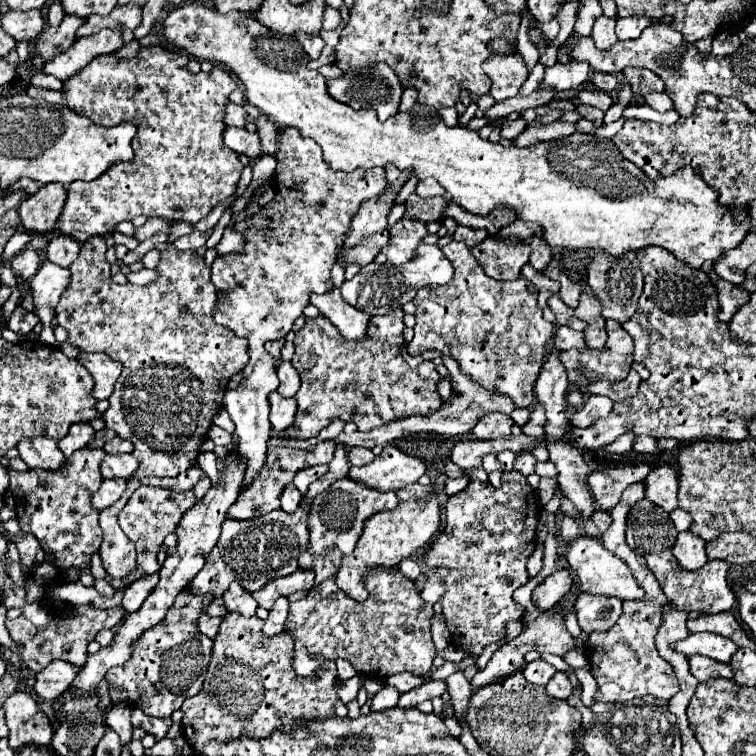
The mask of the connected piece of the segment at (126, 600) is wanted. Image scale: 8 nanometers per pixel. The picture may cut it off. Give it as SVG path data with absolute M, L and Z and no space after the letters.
M153 574L153 576L145 576L145 578L139 578L135 582L131 582L127 588L125 588L125 596L123 596L123 608L131 614L131 612L137 612L141 608L141 604L145 602L145 598L153 592L153 588L157 586L157 580L159 576Z

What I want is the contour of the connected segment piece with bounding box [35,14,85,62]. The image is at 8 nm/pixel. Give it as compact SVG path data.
M65 14L61 26L57 26L57 28L47 26L47 30L43 30L43 34L39 34L35 41L35 52L41 55L43 62L49 62L55 54L65 52L77 40L75 32L83 24L85 24L85 18Z

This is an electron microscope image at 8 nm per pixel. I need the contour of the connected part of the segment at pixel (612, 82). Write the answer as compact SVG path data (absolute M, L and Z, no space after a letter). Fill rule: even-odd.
M593 72L591 84L597 86L597 90L613 92L615 86L617 86L617 78L615 78L615 76L609 76L609 74L603 74L603 72Z

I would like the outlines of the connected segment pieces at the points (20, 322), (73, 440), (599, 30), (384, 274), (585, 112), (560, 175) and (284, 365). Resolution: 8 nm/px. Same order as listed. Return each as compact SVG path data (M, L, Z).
M17 306L15 312L13 312L13 316L11 316L11 320L9 320L9 324L7 324L7 328L13 330L15 334L27 336L35 328L37 322L39 322L39 318L33 312L27 312L21 306Z
M81 422L81 424L71 426L69 434L67 434L65 438L61 438L61 440L57 442L57 446L59 446L59 450L61 450L65 456L71 456L75 450L87 446L87 444L93 440L93 436L95 436L93 426L87 424L87 422Z
M599 16L593 24L593 32L591 38L595 40L595 46L599 50L607 50L617 42L615 36L615 18L607 18L607 16Z
M419 244L419 246L417 246L417 252L415 252L415 258L411 260L411 264L395 266L395 264L391 264L391 262L385 262L385 264L371 262L369 266L363 266L363 268L355 274L353 280L343 282L341 294L343 294L345 302L349 302L353 308L359 308L361 312L365 312L365 314L369 314L369 316L389 314L391 310L401 308L403 304L407 304L407 296L413 298L419 288L430 285L443 285L450 282L453 278L454 268L451 263L448 263L449 261L445 259L439 246Z
M579 106L577 108L577 112L583 116L583 118L587 118L587 120L603 120L603 116L605 116L605 112L603 110L599 110L599 108L593 108L593 106Z
M191 2L169 14L165 20L163 32L169 42L177 44L177 50L185 50L189 58L209 60L215 64L229 66L245 84L245 98L249 104L257 106L261 114L269 116L275 126L291 126L301 132L305 138L313 138L321 150L323 160L333 170L353 172L357 168L375 168L393 162L399 170L413 166L413 174L419 180L433 176L445 190L447 200L455 200L459 206L473 214L489 214L493 206L507 204L511 206L521 220L537 222L543 226L543 238L549 246L585 250L599 248L609 256L619 256L629 250L641 250L647 246L661 246L675 254L681 262L687 262L691 268L699 270L707 260L719 260L723 252L739 246L743 238L753 230L749 212L747 218L737 222L729 208L719 204L719 192L709 188L703 178L691 168L685 166L667 178L651 180L643 170L625 160L611 140L601 140L593 134L573 134L561 140L539 142L531 148L501 146L489 140L483 140L477 132L461 126L445 126L435 108L425 104L415 104L407 112L379 122L373 110L353 110L341 102L335 102L327 94L325 78L307 68L307 52L299 46L297 38L279 36L273 30L255 22L251 14L229 12L219 14L203 4Z
M279 362L277 366L277 376L279 376L279 394L283 394L285 398L293 398L299 390L299 374L293 368L291 362Z

